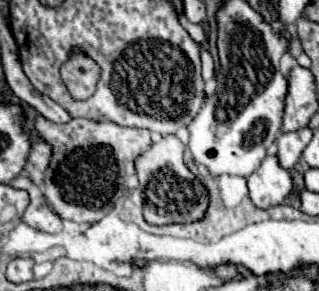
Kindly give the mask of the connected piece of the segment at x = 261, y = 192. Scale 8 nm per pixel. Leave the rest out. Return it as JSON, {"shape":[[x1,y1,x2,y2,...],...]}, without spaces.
{"shape":[[268,155,262,165,248,177,250,199,258,209,282,205,292,187,294,181,290,173,280,167,276,155]]}

